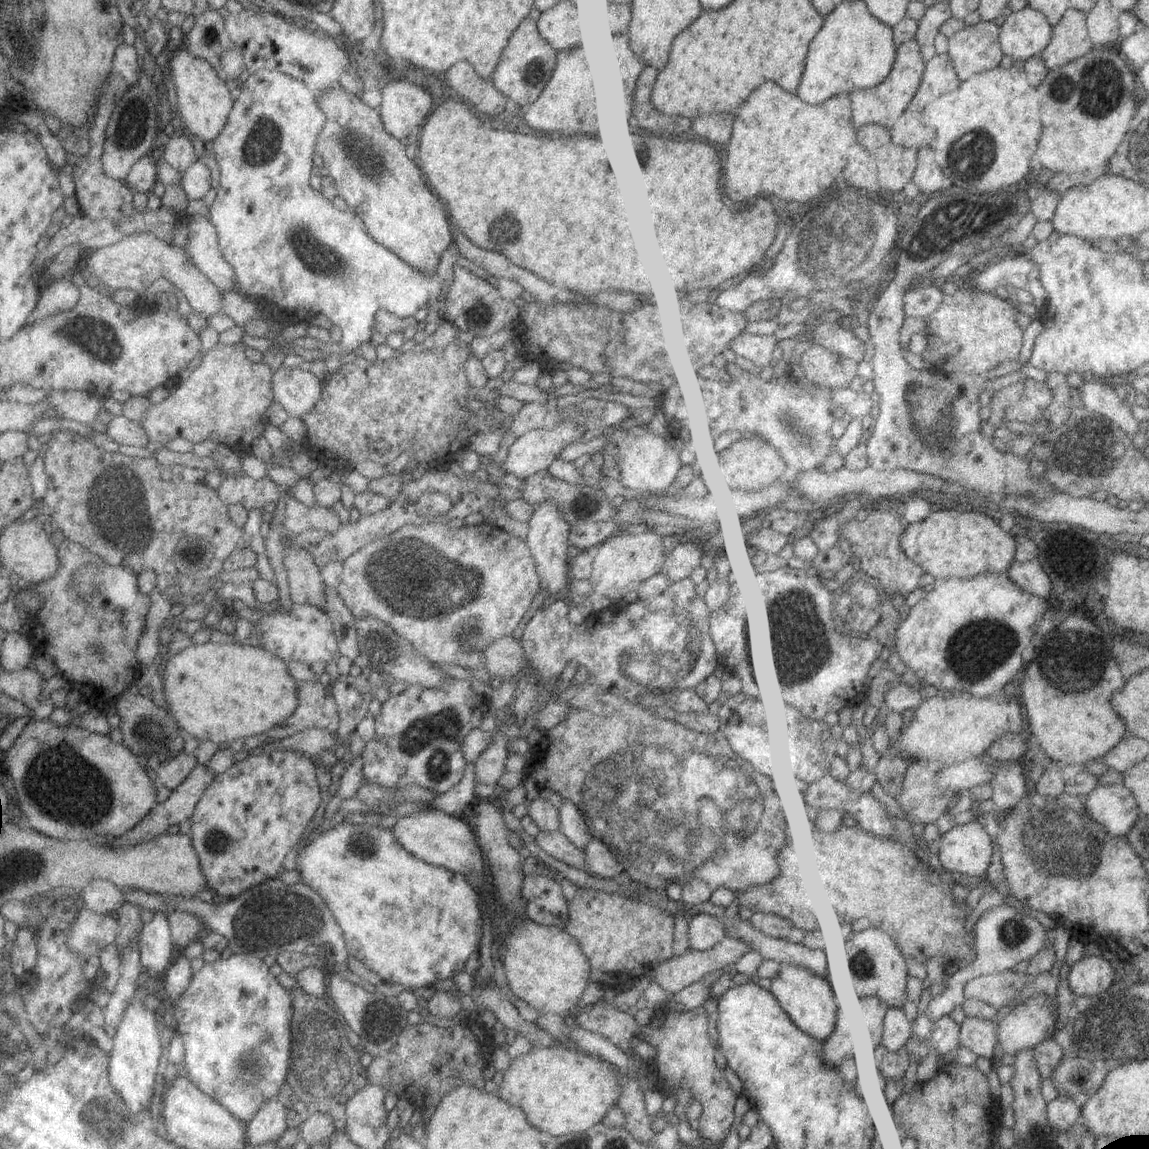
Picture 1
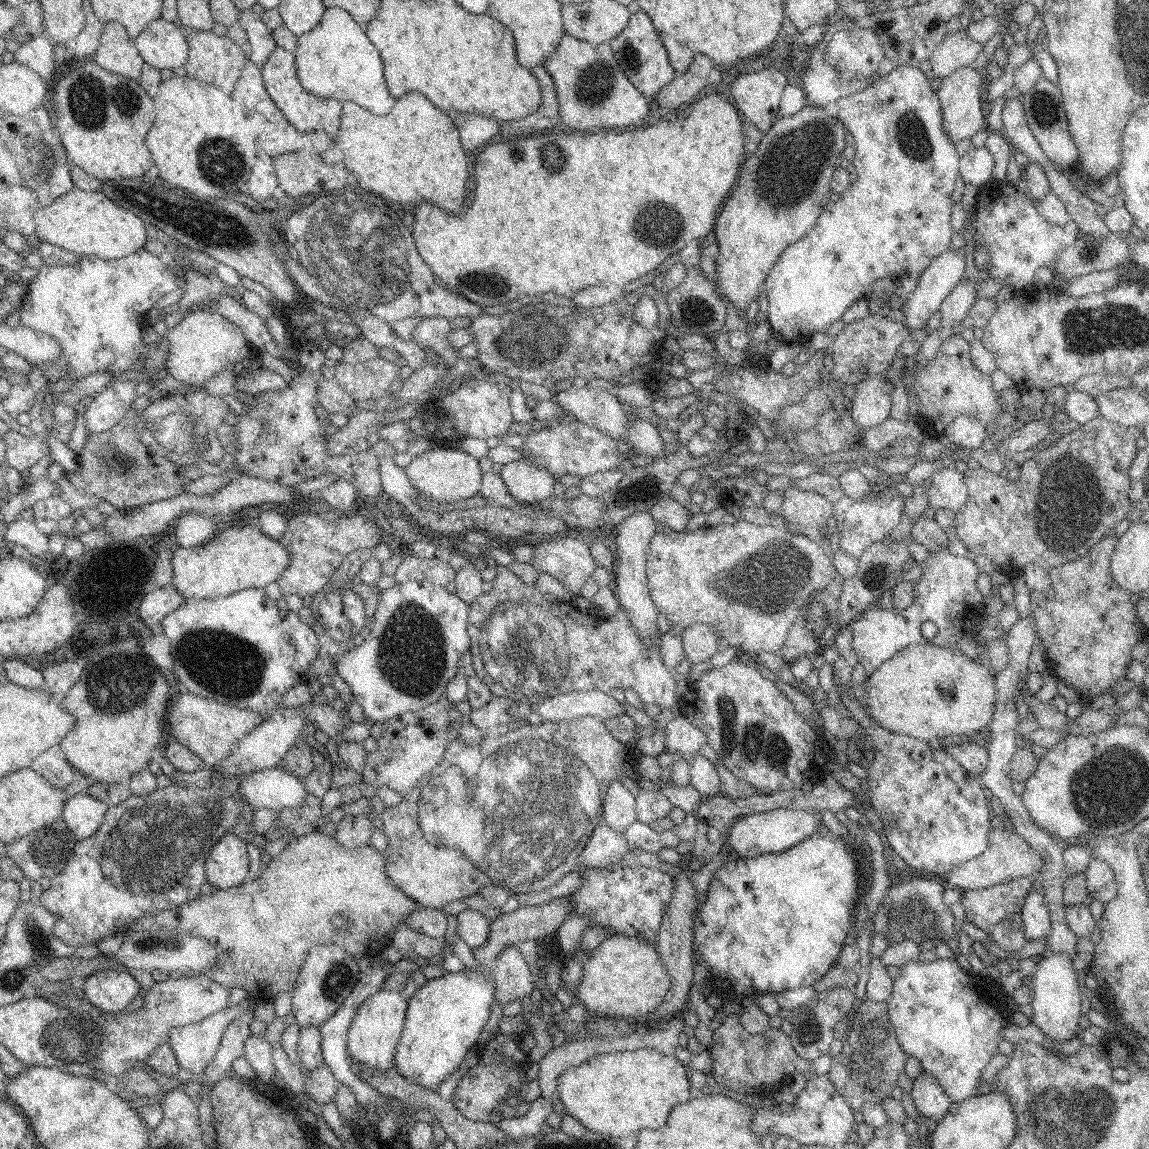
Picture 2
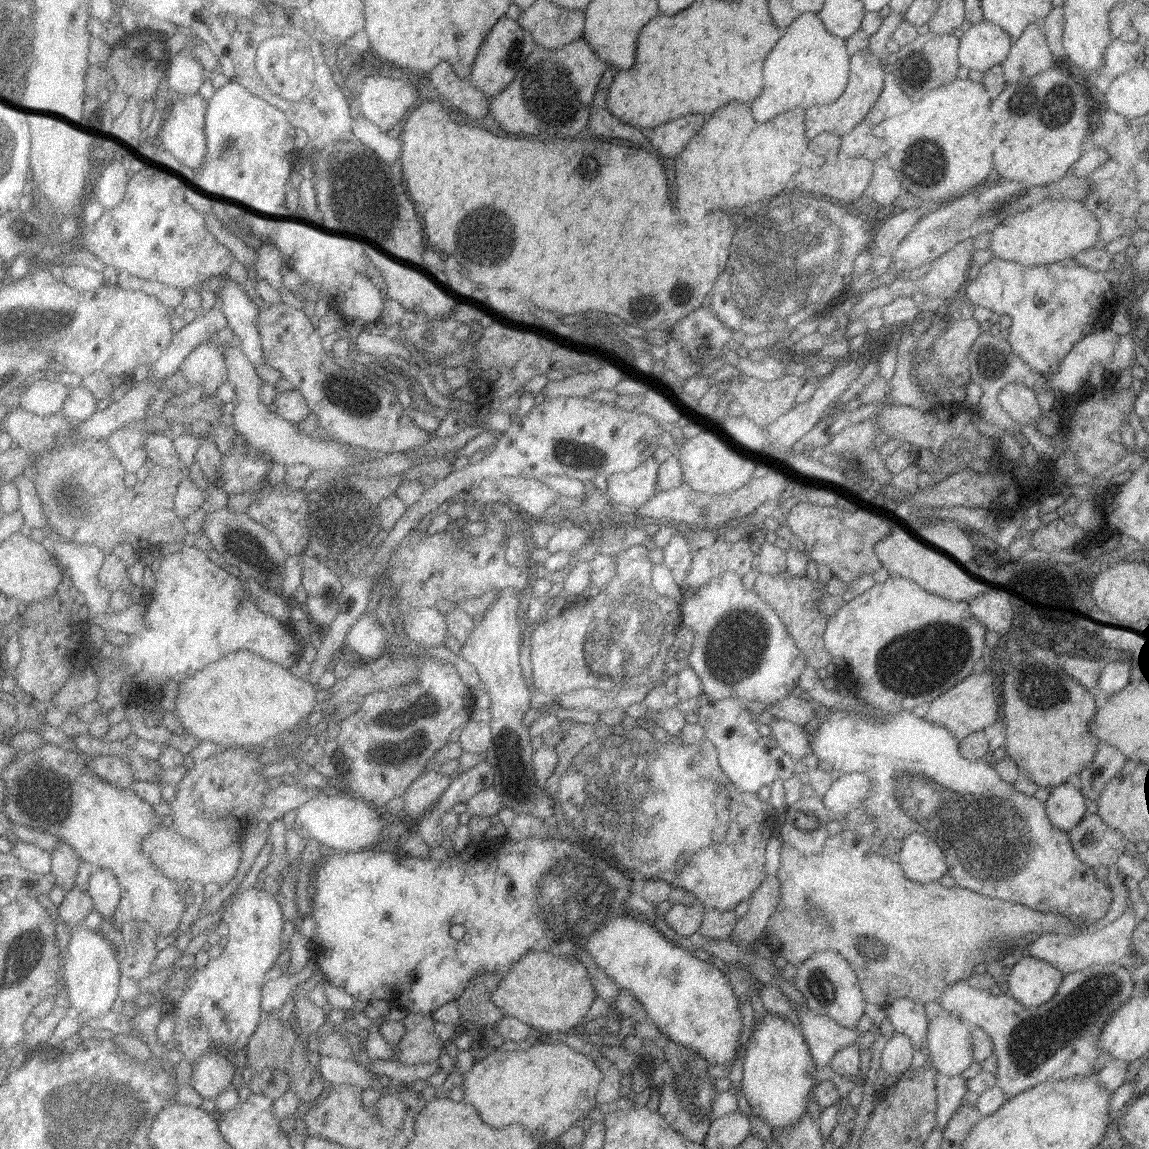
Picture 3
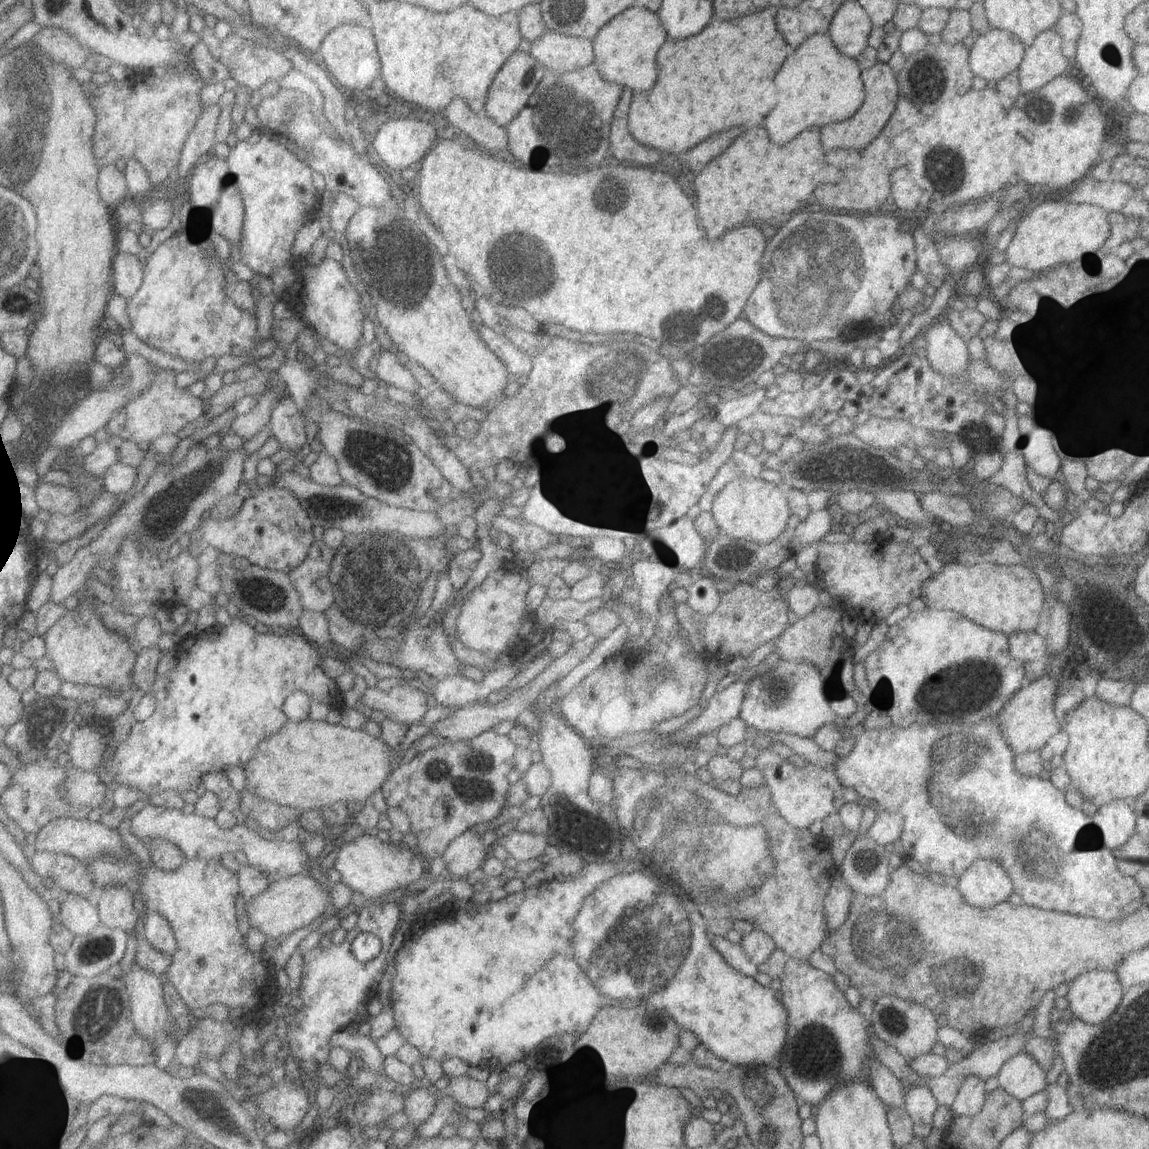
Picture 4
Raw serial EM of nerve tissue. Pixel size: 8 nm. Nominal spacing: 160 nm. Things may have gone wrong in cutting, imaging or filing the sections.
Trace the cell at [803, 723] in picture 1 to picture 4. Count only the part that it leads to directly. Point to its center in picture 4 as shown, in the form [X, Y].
[807, 795]

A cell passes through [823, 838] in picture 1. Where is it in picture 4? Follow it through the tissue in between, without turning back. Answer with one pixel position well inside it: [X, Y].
[978, 969]

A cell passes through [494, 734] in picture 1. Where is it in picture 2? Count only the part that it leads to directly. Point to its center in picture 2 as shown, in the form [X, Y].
[704, 778]

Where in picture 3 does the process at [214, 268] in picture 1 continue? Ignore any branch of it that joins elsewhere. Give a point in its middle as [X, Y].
[242, 315]

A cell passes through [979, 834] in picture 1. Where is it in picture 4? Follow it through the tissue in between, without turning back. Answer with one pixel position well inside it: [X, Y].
[983, 885]

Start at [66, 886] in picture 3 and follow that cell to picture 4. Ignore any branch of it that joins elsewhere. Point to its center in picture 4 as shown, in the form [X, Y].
[115, 905]

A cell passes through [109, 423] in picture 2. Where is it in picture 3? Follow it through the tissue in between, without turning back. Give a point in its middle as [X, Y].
[1019, 402]

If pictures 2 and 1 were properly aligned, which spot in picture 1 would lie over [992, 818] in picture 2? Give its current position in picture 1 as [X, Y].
[194, 825]

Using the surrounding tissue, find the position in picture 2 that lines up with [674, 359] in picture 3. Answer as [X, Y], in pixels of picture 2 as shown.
[465, 341]

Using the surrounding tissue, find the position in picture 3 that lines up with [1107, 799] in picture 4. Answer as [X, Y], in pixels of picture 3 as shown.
[1054, 785]

